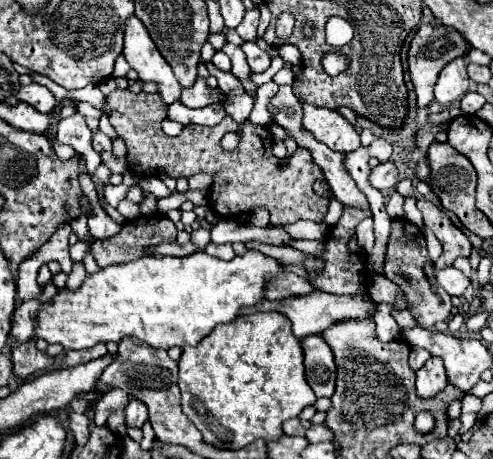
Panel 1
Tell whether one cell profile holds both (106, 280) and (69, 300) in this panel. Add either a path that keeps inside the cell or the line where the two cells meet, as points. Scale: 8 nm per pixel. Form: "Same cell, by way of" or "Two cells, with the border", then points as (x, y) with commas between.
Same cell, by way of (86, 291)

